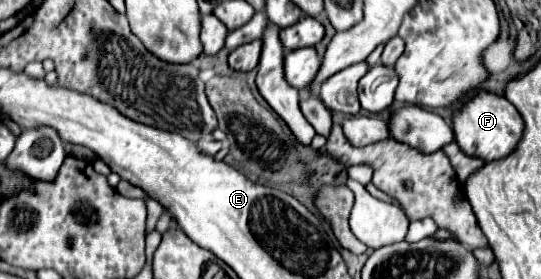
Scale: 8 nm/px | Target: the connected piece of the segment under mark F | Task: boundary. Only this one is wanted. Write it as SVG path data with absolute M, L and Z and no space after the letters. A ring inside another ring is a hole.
M481 90L453 112L453 134L457 146L465 154L491 162L513 152L523 134L523 118L515 110L515 106L505 100L505 96Z

